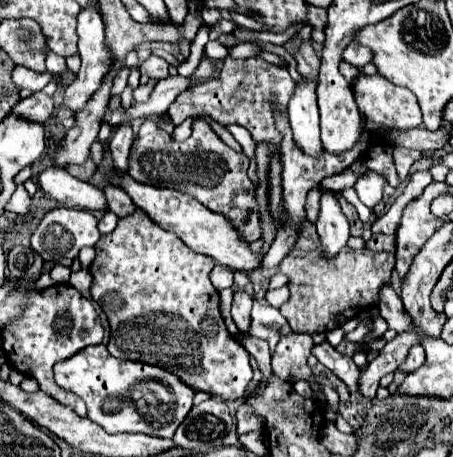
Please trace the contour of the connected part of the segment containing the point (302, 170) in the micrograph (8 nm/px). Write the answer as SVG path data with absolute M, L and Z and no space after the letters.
M273 107L273 117L275 117L275 127L277 131L283 135L279 151L281 151L281 163L283 163L283 215L281 215L281 229L277 231L277 237L271 245L271 249L265 253L263 259L263 267L271 269L275 265L279 265L283 261L283 257L295 247L297 241L297 233L301 229L301 223L305 221L305 197L309 193L311 187L319 185L323 177L341 173L343 169L347 169L347 157L345 155L327 155L327 151L323 151L321 159L313 159L311 155L305 155L295 143L293 143L293 131L289 127L287 117L283 115L283 111L279 111L277 107Z

